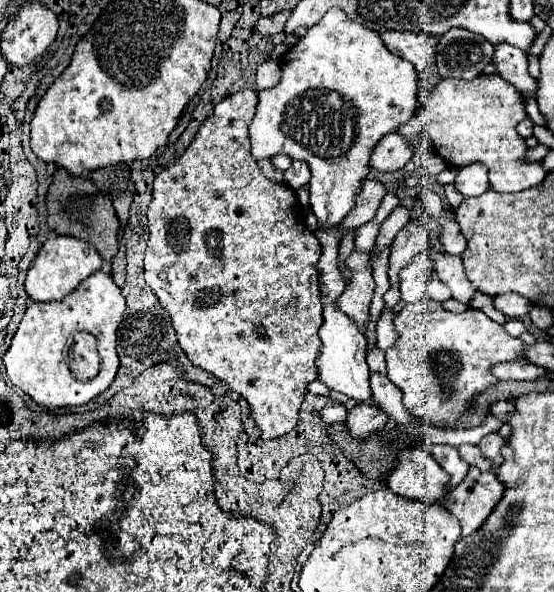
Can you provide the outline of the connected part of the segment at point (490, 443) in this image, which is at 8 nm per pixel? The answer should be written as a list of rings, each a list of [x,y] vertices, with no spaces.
[[[489,434],[485,436],[481,442],[479,442],[479,448],[481,448],[481,454],[485,458],[489,458],[489,462],[493,464],[493,468],[499,468],[501,466],[501,446],[505,444],[505,440],[499,436],[499,434]]]

